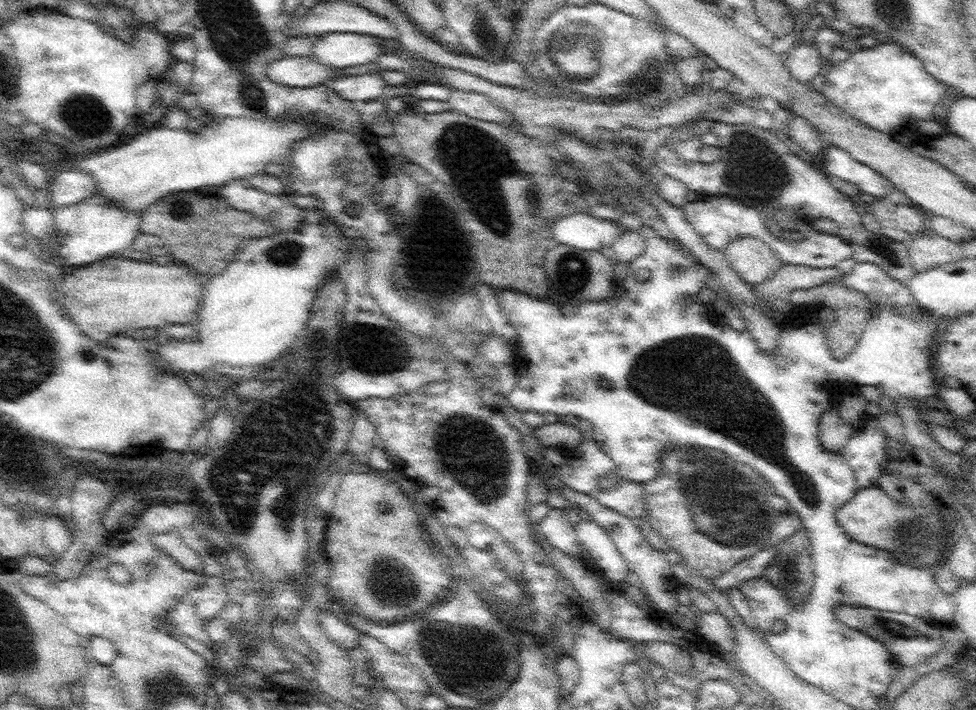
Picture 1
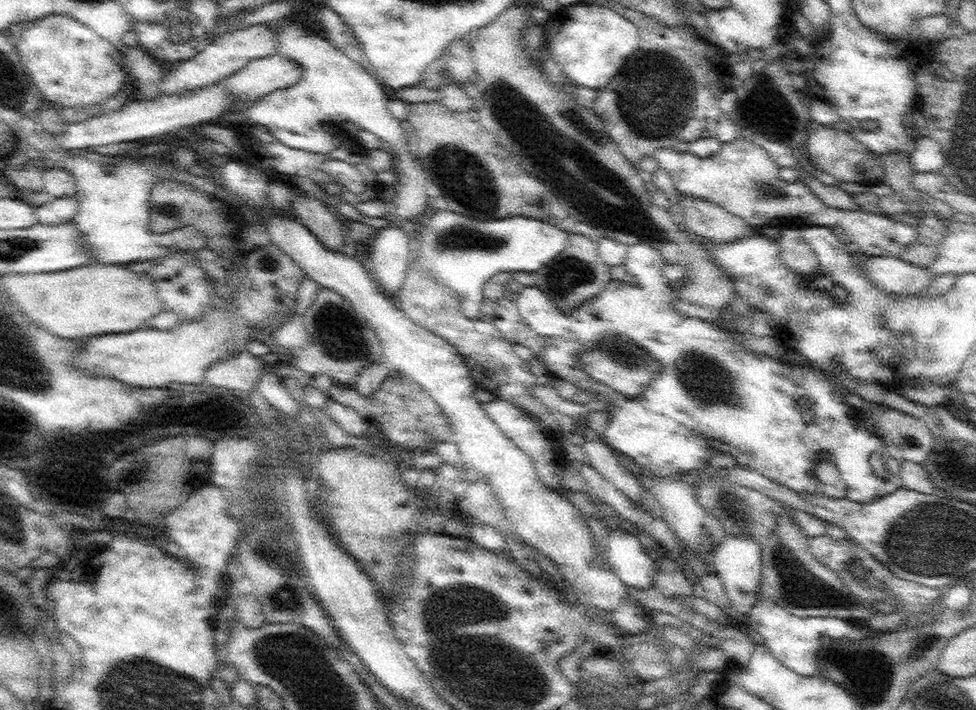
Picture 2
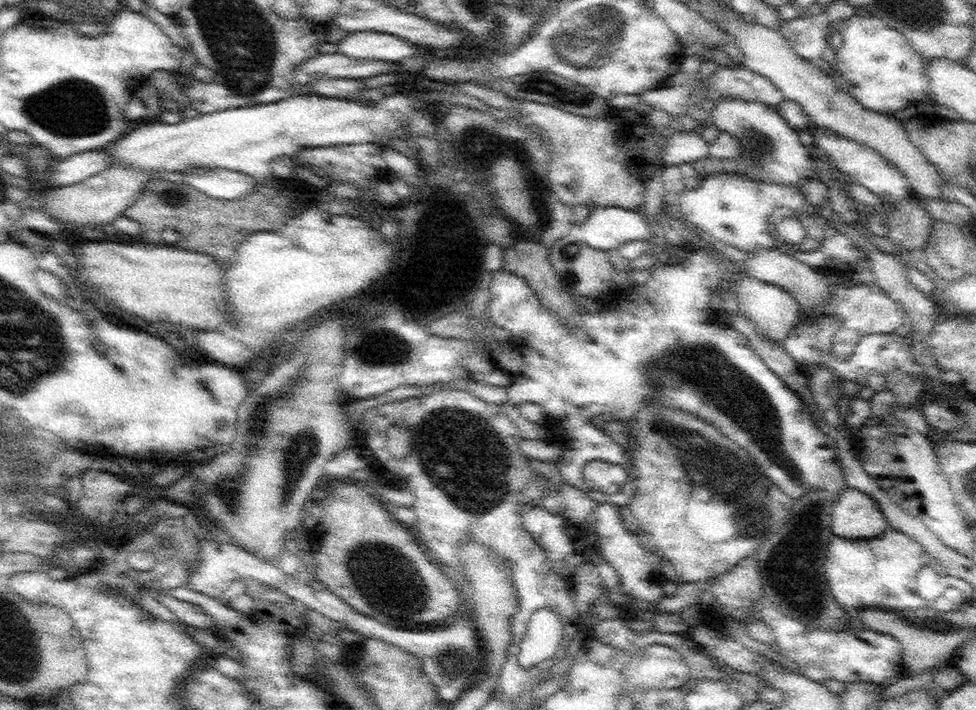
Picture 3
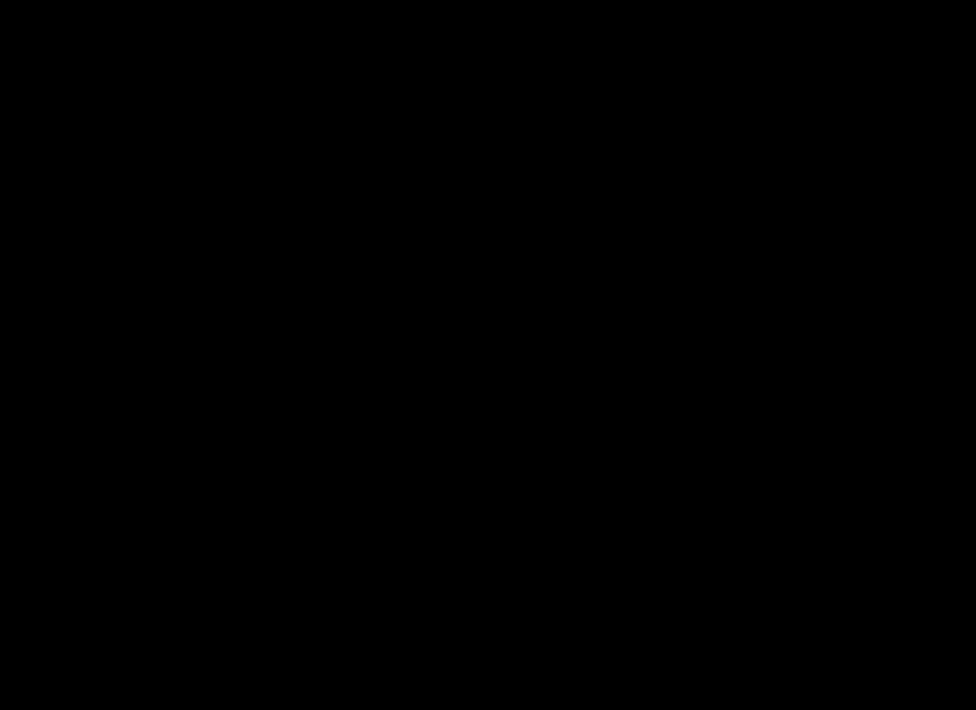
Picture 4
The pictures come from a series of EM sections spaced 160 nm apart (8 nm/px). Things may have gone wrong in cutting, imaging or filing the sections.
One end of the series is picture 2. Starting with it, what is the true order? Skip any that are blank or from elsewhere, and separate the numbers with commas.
2, 1, 3

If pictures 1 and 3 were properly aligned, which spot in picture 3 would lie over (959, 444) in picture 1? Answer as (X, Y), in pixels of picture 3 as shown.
(951, 441)

